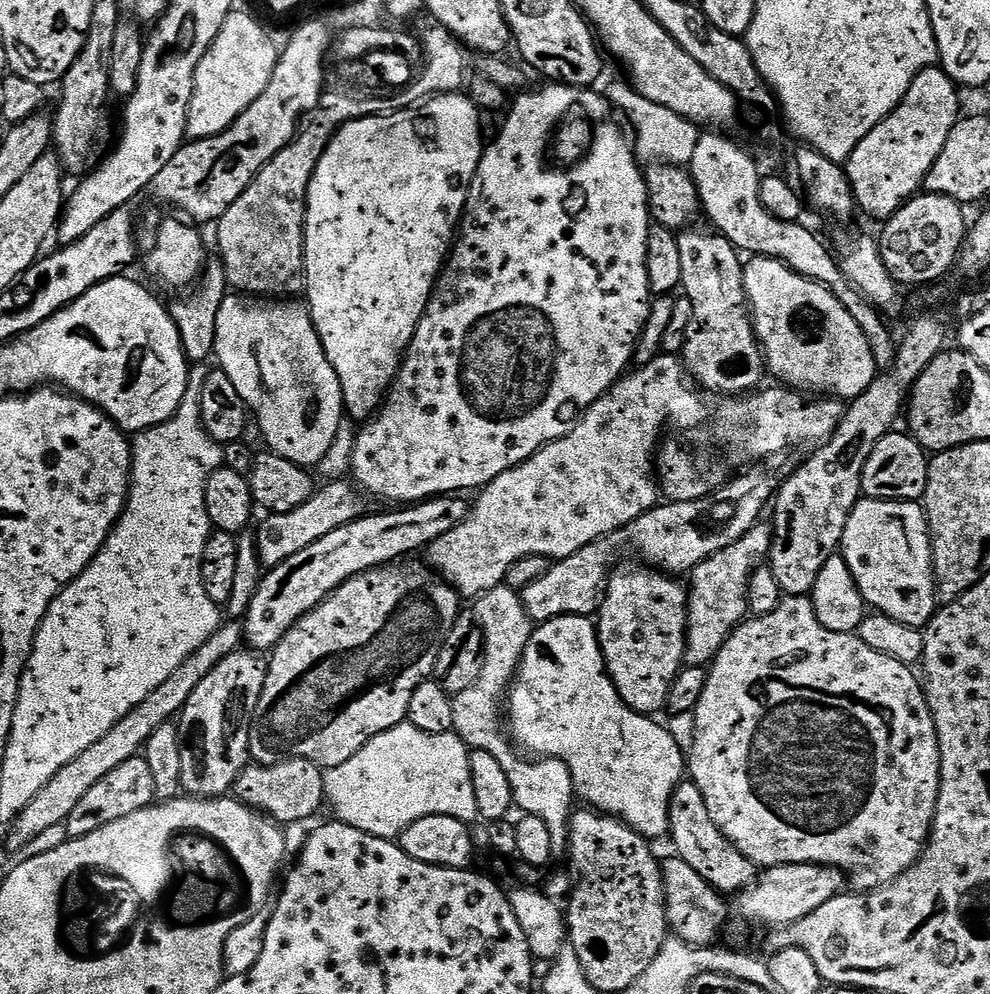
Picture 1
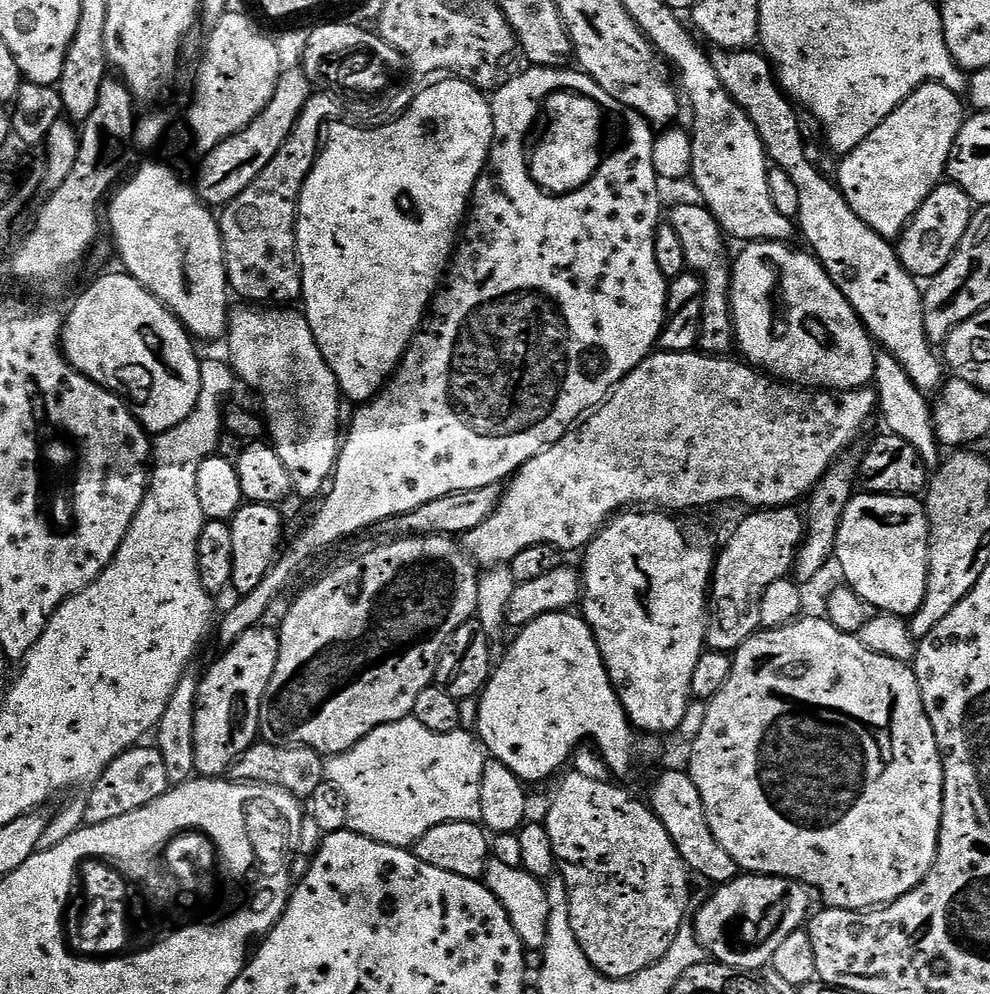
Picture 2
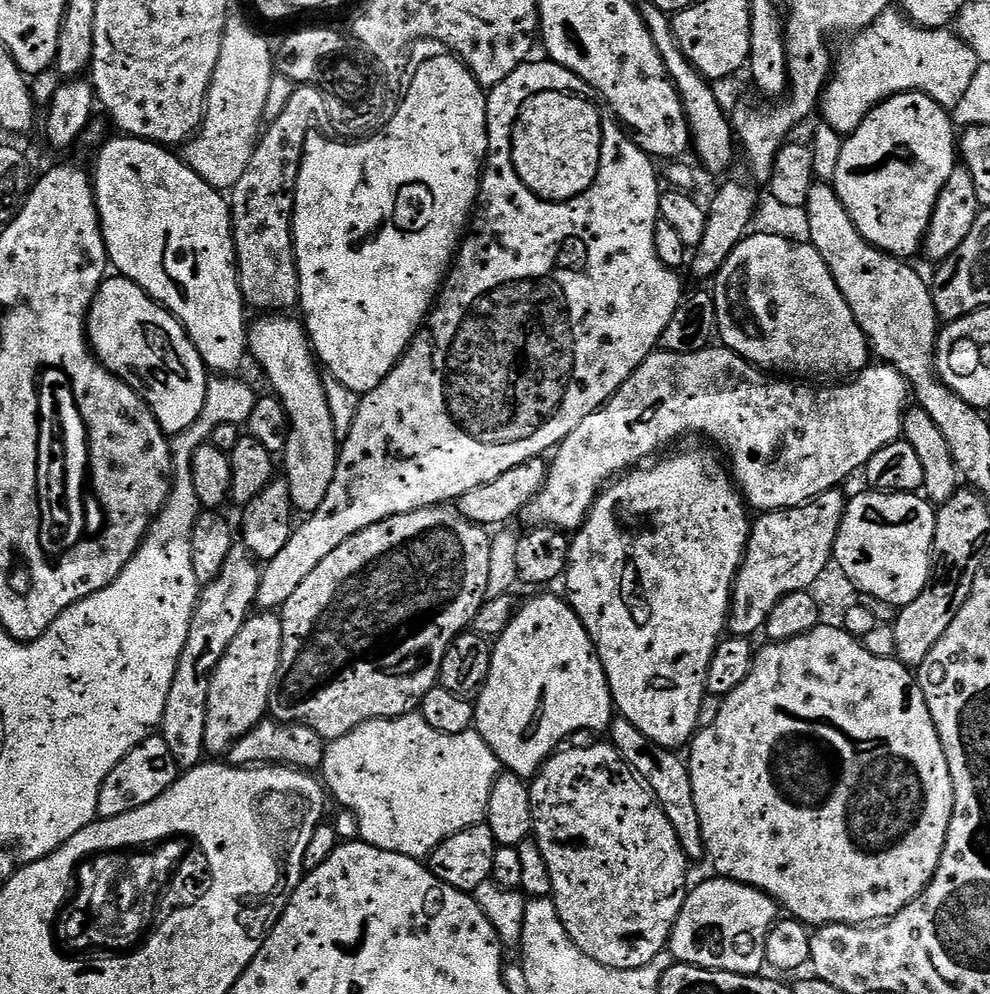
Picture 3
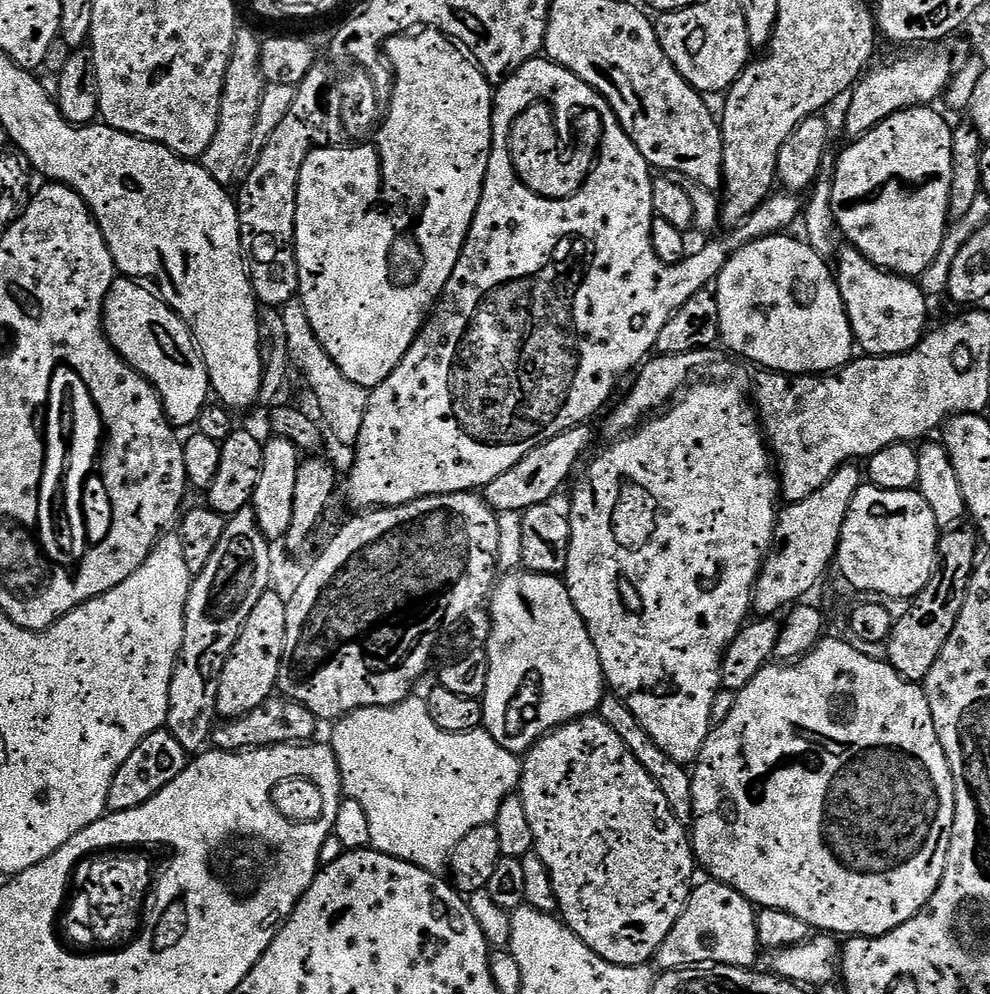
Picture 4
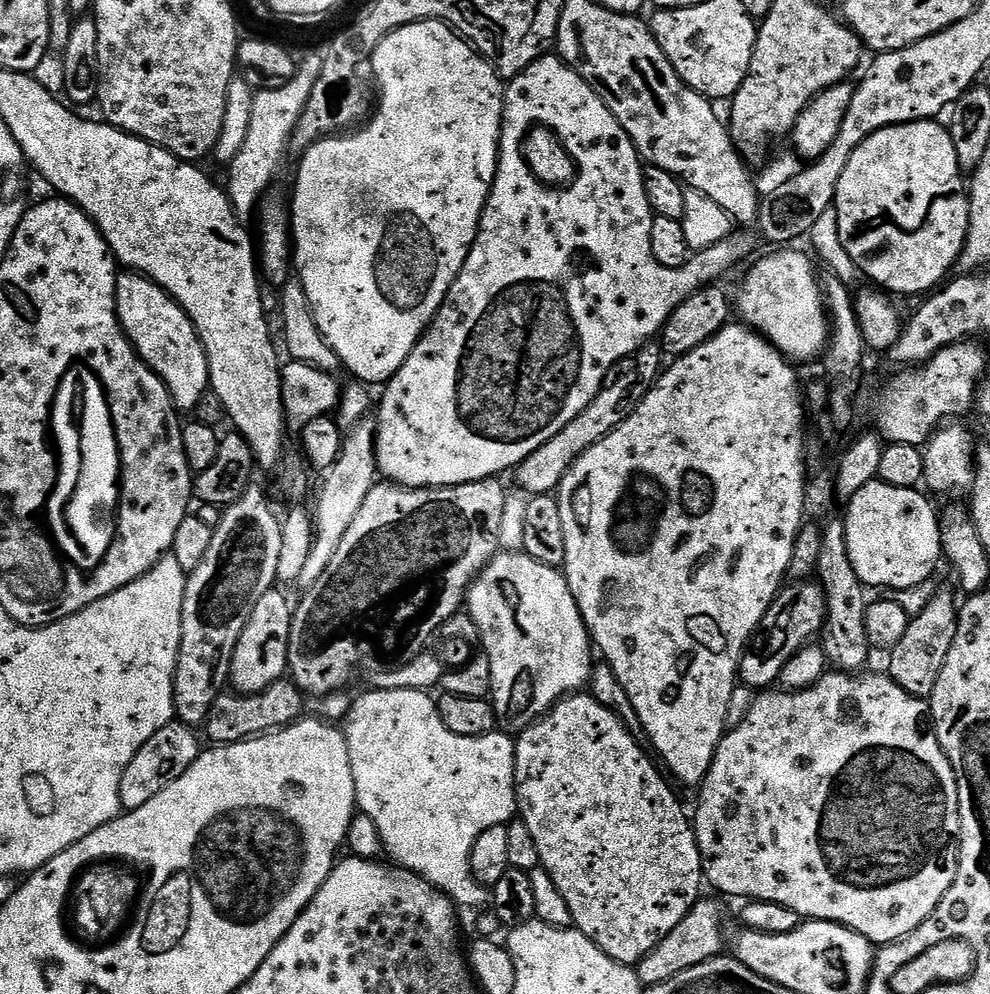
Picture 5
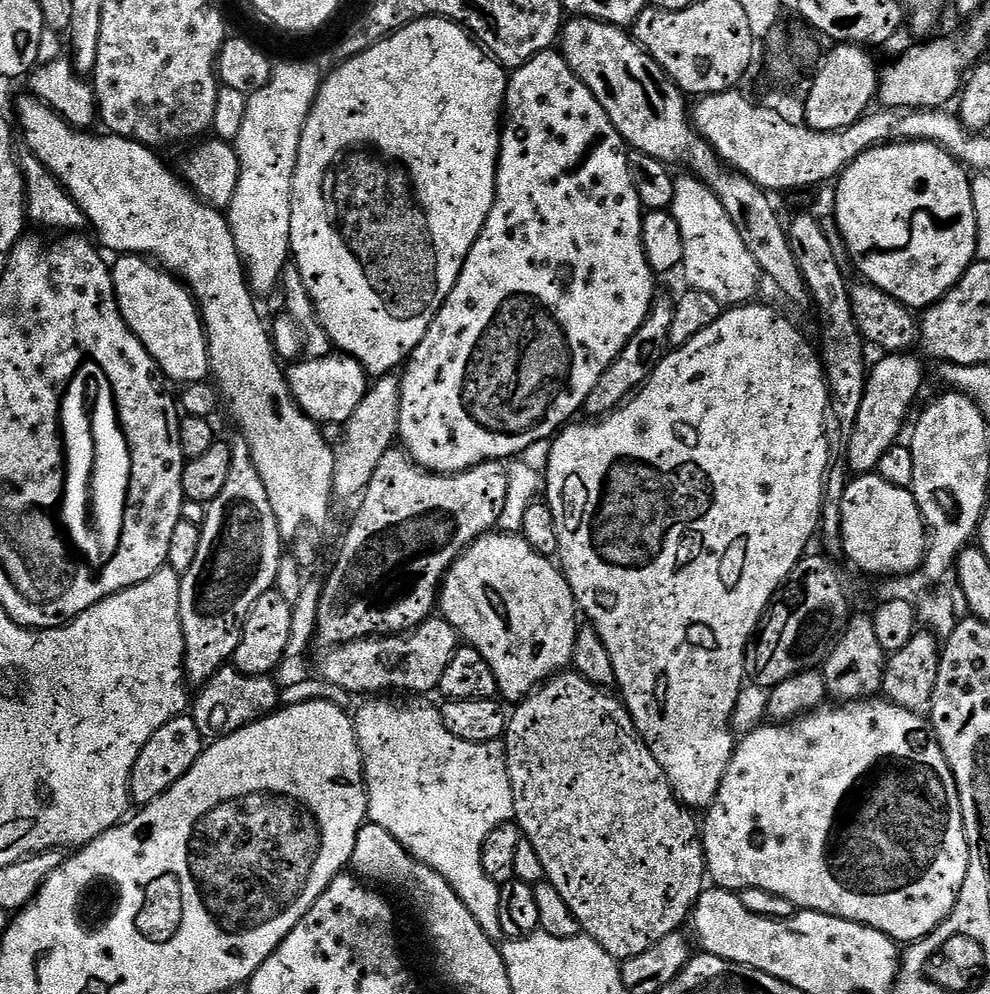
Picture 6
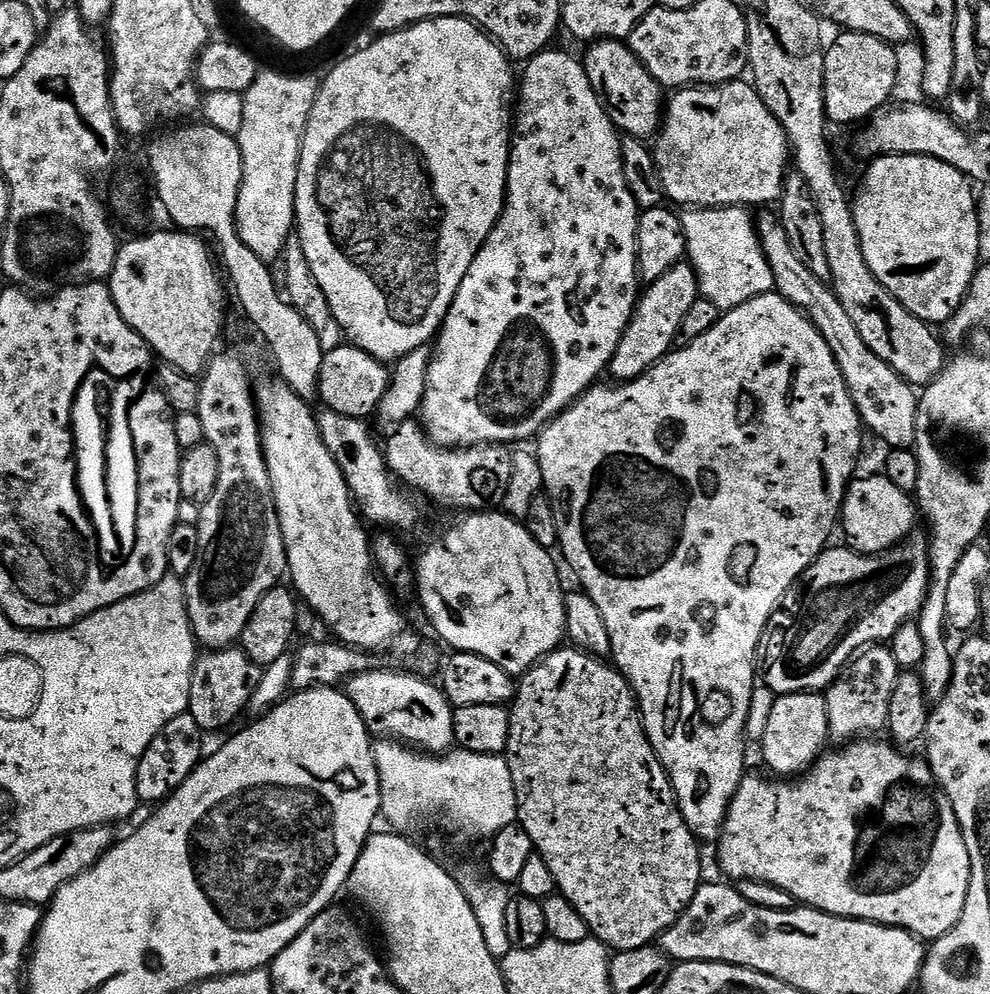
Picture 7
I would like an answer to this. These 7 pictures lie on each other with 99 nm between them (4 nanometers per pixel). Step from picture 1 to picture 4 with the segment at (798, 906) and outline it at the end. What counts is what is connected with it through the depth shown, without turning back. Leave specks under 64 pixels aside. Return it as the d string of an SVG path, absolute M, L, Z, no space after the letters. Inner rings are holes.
M711 878L705 879L705 884L697 883L688 895L688 904L682 910L678 922L666 934L662 946L656 951L655 963L661 964L664 970L679 970L685 966L734 966L735 968L752 968L755 965L756 952L761 951L758 942L758 926L756 925L757 909L738 890L725 884L719 884Z

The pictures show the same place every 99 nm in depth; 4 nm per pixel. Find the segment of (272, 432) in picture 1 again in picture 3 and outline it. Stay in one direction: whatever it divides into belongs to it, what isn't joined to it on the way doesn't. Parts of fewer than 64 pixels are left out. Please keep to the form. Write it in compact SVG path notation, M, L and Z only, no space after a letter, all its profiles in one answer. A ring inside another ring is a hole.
M261 315L261 320L249 327L248 350L251 359L256 359L261 370L268 375L273 388L271 391L280 400L288 416L288 441L282 459L292 507L297 513L311 514L318 510L318 506L322 506L326 490L330 490L330 482L334 482L338 441L324 389L325 377L320 376L321 369L312 351L308 329L299 319L291 320L288 316Z

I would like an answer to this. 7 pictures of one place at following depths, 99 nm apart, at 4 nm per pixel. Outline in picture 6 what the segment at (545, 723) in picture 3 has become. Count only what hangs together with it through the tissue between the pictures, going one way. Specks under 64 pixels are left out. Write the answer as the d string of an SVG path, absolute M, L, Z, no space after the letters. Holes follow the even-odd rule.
M489 534L474 541L444 577L438 601L439 615L448 620L450 626L482 654L482 658L486 658L490 670L494 670L499 695L505 701L527 699L541 684L565 671L576 655L576 599L563 571L552 563L549 557L534 551L523 535Z

